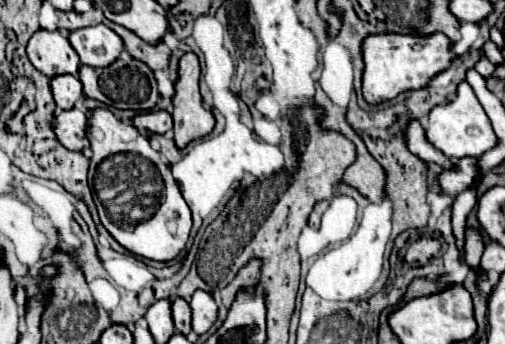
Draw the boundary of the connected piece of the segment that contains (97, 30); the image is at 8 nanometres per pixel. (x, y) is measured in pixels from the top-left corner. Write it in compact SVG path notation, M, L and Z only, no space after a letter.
M106 25L72 31L70 45L80 55L80 61L90 67L108 67L126 49L122 39Z

